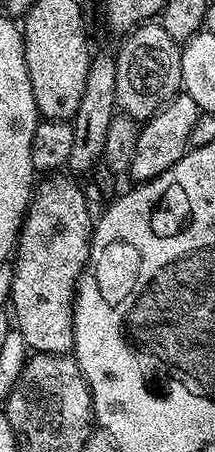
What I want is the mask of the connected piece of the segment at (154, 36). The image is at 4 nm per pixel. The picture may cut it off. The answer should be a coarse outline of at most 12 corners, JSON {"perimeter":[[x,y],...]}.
{"perimeter":[[142,23],[115,51],[118,108],[151,118],[182,90],[181,47]]}

